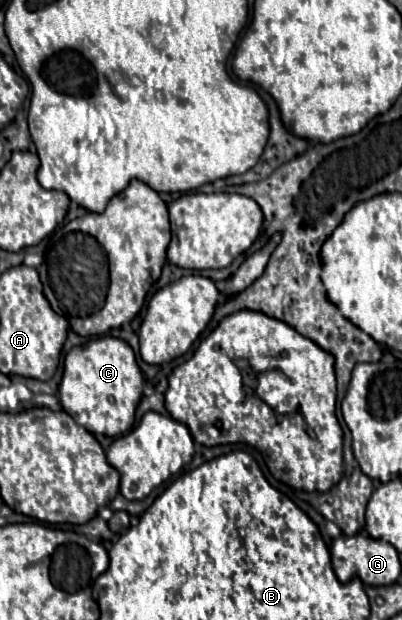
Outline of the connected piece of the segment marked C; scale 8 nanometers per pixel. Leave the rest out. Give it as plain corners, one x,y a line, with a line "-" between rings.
96,337
86,345
74,347
64,359
64,375
58,389
62,409
90,433
108,437
124,435
132,423
142,399
144,377
138,369
132,347
114,337

